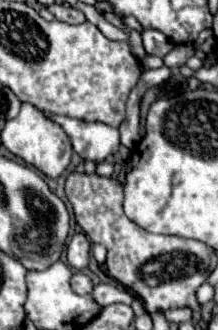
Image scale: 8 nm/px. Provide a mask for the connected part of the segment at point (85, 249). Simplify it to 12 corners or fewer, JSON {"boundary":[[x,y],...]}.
{"boundary":[[83,232],[67,246],[67,260],[75,270],[89,264],[91,242]]}

